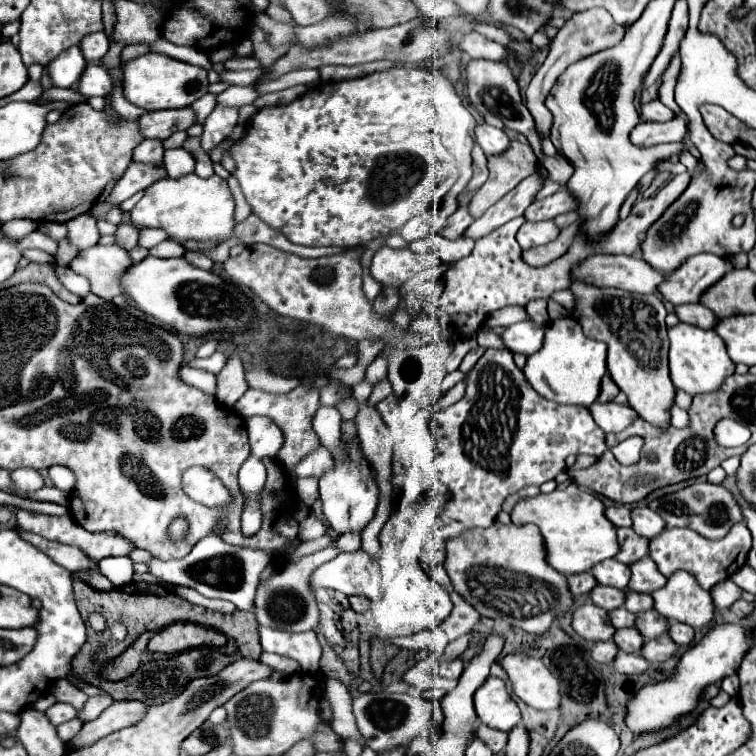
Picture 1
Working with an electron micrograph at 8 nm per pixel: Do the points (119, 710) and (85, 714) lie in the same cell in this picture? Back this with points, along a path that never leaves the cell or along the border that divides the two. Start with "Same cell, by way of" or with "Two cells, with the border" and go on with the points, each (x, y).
Two cells, with the border (83, 724), (97, 719), (102, 714), (102, 711), (113, 703), (113, 700)

